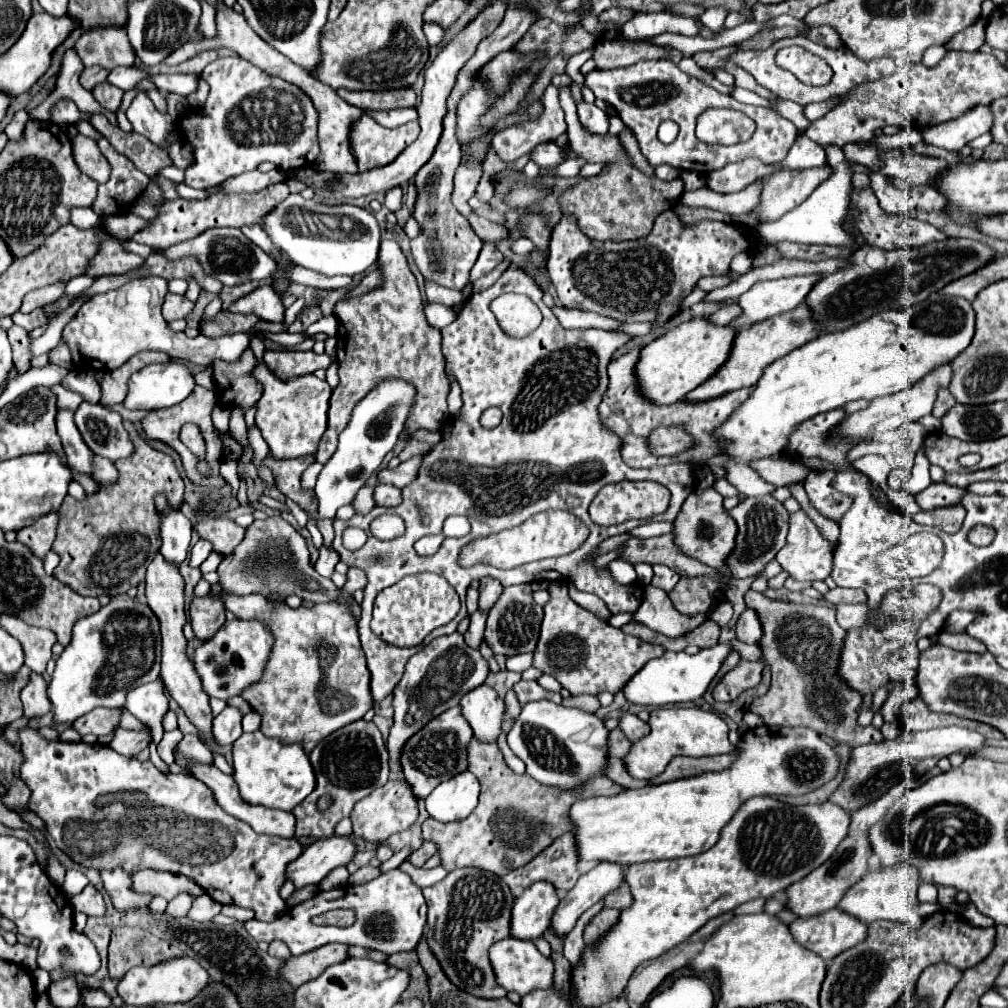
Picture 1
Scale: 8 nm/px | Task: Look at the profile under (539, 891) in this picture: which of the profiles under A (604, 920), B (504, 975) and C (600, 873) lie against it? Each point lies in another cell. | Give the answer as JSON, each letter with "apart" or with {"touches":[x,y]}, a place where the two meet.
{"A":"apart","B":{"touches":[520,939]},"C":{"touches":[553,912]}}

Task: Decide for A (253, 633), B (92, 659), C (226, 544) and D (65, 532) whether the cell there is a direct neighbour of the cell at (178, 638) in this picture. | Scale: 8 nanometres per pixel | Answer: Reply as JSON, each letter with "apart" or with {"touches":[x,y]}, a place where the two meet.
{"A":{"touches":[199,679]},"B":{"touches":[160,647]},"C":"apart","D":{"touches":[147,566]}}

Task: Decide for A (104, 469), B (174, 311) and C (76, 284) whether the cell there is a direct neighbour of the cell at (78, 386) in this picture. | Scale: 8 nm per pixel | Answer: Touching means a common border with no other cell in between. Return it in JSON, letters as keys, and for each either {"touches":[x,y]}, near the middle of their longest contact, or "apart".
{"A":"apart","B":"apart","C":"apart"}

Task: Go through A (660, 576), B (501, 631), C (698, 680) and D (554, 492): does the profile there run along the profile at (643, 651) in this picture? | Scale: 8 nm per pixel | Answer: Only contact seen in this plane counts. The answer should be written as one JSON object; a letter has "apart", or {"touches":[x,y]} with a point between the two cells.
{"A":"apart","B":{"touches":[540,629]},"C":{"touches":[640,669]},"D":{"touches":[558,581]}}

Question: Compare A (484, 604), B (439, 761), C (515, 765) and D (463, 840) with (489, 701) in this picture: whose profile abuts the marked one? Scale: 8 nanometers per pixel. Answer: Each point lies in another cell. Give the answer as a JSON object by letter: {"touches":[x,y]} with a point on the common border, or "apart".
{"A":"apart","B":{"touches":[466,720]},"C":{"touches":[502,729]},"D":{"touches":[483,741]}}

